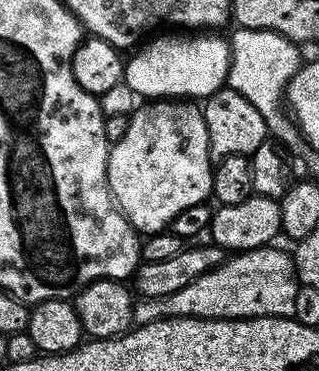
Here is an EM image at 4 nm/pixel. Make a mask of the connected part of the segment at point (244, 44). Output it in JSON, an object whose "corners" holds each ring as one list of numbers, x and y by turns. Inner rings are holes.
{"corners":[[235,29,234,35,229,35,230,44,230,77,229,89,240,92,248,100,252,100,256,112,264,116,267,131,277,141,293,148,300,142,300,131,288,117,284,109,284,91,292,76,298,71,299,47,280,36,275,30,244,30],[283,110,283,111,282,111],[287,118,287,119,286,119]]}

